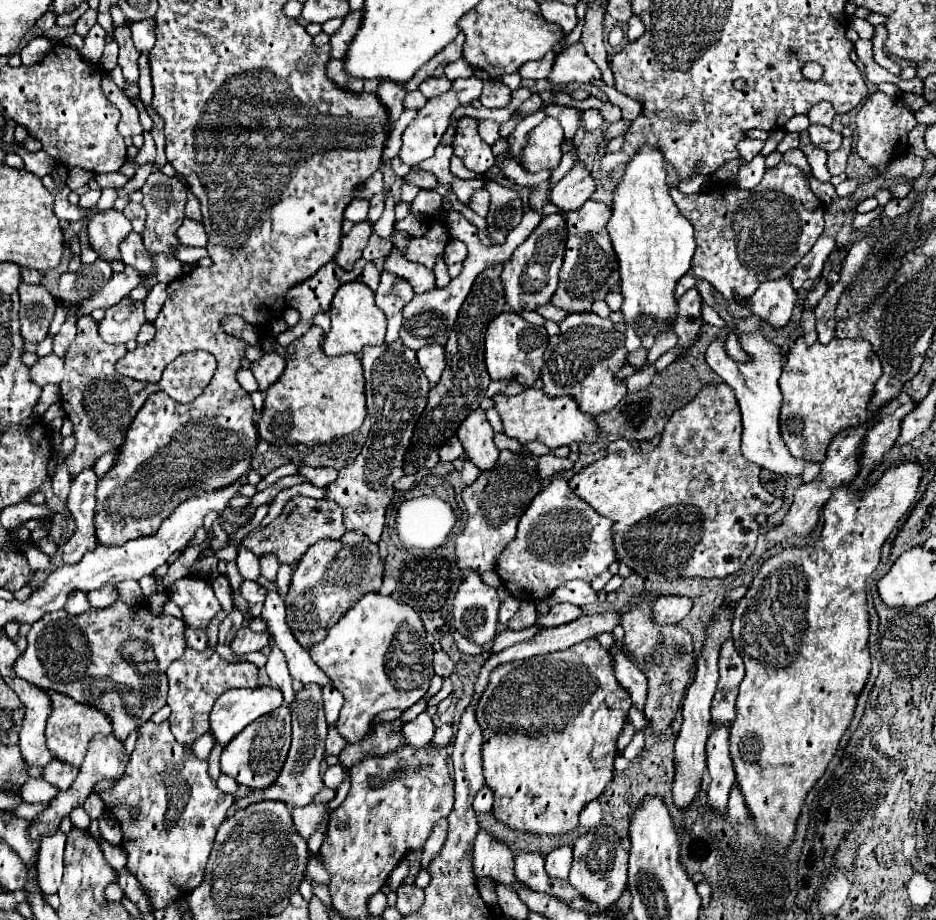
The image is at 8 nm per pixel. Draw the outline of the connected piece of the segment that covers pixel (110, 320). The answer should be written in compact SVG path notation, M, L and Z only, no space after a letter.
M125 297L119 305L105 311L105 317L99 321L99 337L105 343L127 343L137 337L143 323L143 301L131 301Z

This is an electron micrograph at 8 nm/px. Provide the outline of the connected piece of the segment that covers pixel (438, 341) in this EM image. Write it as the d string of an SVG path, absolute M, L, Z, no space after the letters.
M529 205L527 211L525 211L525 215L523 215L523 219L521 219L521 223L507 235L507 239L505 239L503 245L485 247L485 245L479 241L479 237L477 237L477 229L475 229L461 213L449 213L449 217L447 217L449 233L451 233L455 239L459 239L459 241L463 241L463 243L467 245L469 255L467 255L467 259L463 261L463 271L461 271L461 275L455 277L455 279L451 279L449 287L445 287L445 289L431 289L431 291L427 291L427 293L423 293L423 295L415 295L415 297L403 307L403 327L401 327L401 341L403 341L403 345L409 347L409 349L413 349L413 351L417 351L417 349L421 349L421 347L425 347L425 345L433 345L433 343L435 343L435 345L445 345L445 343L447 343L447 337L449 337L449 333L451 333L451 329L453 329L453 325L455 325L457 313L459 313L459 309L461 309L461 305L463 305L463 301L465 301L465 297L469 295L469 291L471 291L475 279L479 277L479 273L483 273L483 269L489 269L489 267L497 265L497 263L505 263L505 261L513 255L513 251L531 235L531 231L541 223L541 219L543 219L543 217Z

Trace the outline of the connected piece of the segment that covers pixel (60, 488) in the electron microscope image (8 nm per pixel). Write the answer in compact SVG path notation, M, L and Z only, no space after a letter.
M63 459L63 463L57 467L57 471L55 471L55 475L53 475L53 493L55 493L61 501L67 501L69 487L71 487L71 475L69 475L69 469L67 469L67 465L65 465L65 459Z

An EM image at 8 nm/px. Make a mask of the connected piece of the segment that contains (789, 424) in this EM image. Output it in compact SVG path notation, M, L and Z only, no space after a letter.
M797 339L779 377L783 393L781 437L791 455L823 463L825 451L839 431L869 421L869 405L879 377L881 363L863 339L833 339L827 345L815 343L811 347Z

